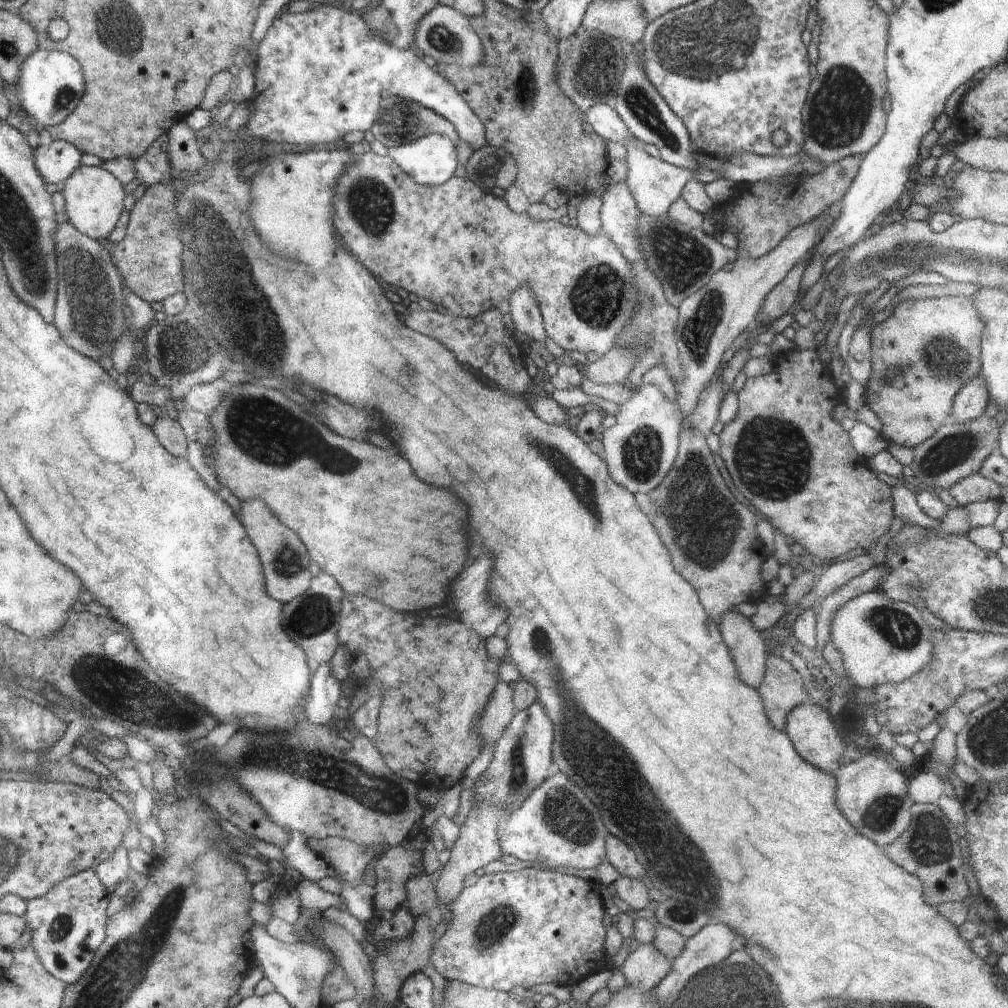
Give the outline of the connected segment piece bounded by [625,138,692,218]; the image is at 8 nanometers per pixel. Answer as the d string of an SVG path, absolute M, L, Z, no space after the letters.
M629 141L627 148L628 174L625 182L628 184L630 192L633 193L634 200L641 214L660 218L667 214L670 205L681 196L682 189L687 180L692 178L690 169L683 169L664 162L659 157L649 155L645 149L635 146L635 142Z

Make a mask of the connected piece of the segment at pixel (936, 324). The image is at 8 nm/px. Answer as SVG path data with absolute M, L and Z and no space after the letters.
M964 295L947 297L934 297L932 299L907 299L895 306L894 312L886 320L878 323L871 332L871 369L872 374L866 384L867 393L865 394L865 406L868 407L882 422L881 436L888 442L898 444L898 446L917 447L928 437L934 434L943 424L946 424L948 416L951 414L956 393L969 382L971 378L980 374L980 344L985 322L978 314L977 308L970 298Z

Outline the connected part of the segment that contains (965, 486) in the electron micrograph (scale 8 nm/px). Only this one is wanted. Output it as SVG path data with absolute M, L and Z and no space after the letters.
M974 473L951 486L948 491L958 502L958 505L966 506L971 502L998 500L1001 490L1001 485L996 481Z

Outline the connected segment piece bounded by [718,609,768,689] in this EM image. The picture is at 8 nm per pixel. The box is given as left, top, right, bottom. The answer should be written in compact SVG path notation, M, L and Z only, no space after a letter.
M736 609L726 611L718 625L735 660L739 679L755 689L758 688L765 675L768 655L761 632L754 627L750 618Z

